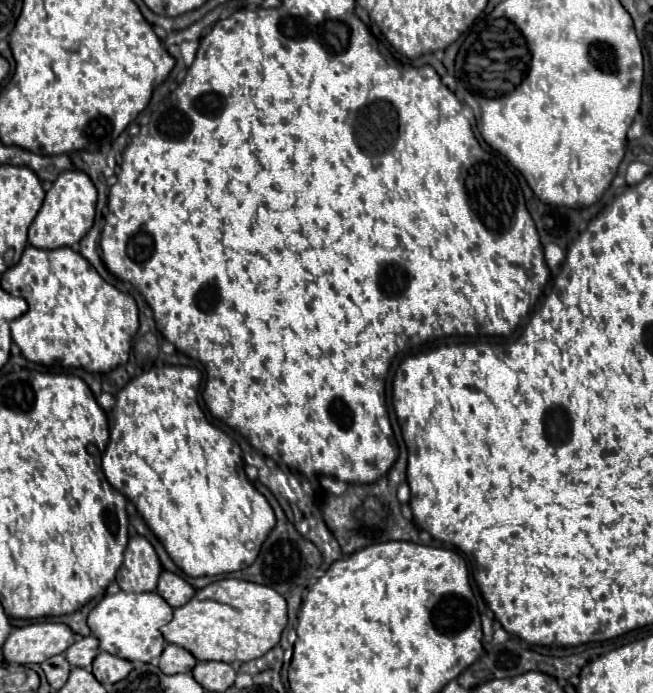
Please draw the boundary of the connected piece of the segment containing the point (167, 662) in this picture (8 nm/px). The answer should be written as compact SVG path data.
M168 644L160 656L160 670L164 674L180 674L180 672L192 672L192 668L196 666L196 658L176 646L176 644Z

